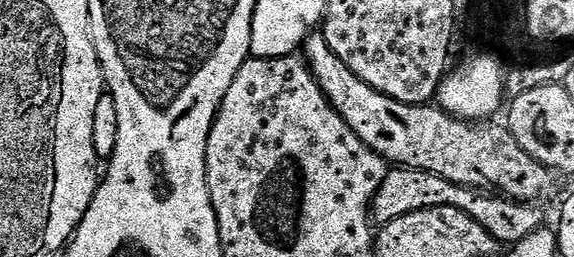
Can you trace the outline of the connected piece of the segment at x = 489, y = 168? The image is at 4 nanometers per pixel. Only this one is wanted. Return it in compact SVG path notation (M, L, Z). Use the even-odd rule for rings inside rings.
M313 30L304 38L302 58L342 121L389 164L429 171L446 177L446 181L489 191L519 203L540 201L556 183L554 172L523 151L507 126L500 124L499 127L496 121L457 119L436 105L403 103L378 93L378 89L366 85L366 81L346 69L330 45L326 45L323 30Z

